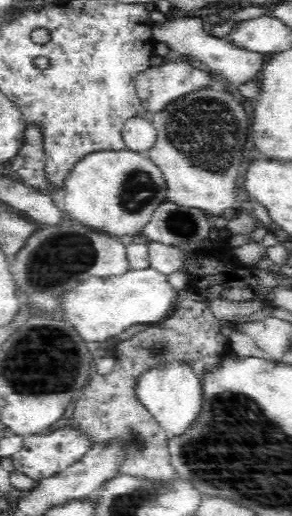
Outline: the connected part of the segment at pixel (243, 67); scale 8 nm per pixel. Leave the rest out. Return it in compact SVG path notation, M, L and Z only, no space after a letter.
M184 17L165 22L151 21L148 25L151 26L151 38L154 38L154 41L165 44L169 50L174 50L178 54L195 56L210 70L216 70L229 82L236 82L236 86L251 79L259 79L264 64L263 54L246 50L231 41L214 39L204 32L201 17Z

